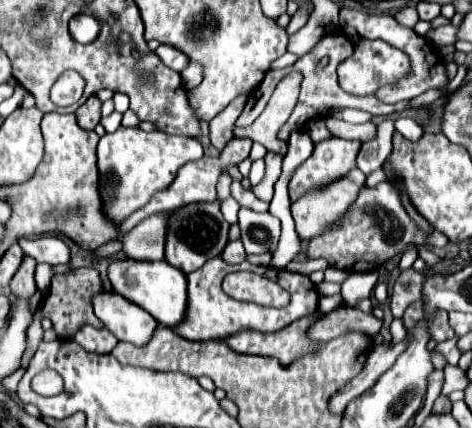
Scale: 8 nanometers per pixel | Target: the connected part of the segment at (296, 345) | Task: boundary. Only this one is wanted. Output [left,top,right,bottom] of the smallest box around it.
[225,315,315,365]

